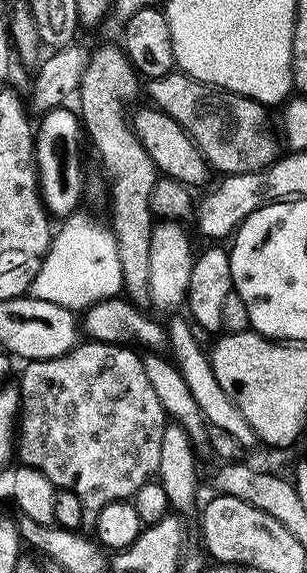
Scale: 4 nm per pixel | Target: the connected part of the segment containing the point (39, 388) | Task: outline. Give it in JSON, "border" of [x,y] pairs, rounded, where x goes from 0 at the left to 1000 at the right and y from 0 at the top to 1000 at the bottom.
{"border":[[[274,593],[192,625],[88,630],[72,661],[52,667],[68,688],[65,728],[52,738],[55,805],[143,824],[186,853],[248,859],[293,901],[368,876],[433,871],[436,860],[515,825],[521,771],[547,724],[469,651],[453,613],[423,609],[436,607],[378,597]]]}

